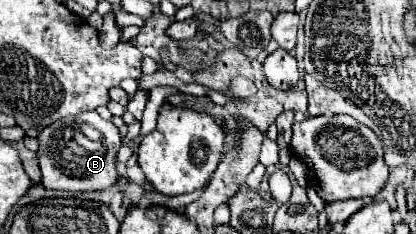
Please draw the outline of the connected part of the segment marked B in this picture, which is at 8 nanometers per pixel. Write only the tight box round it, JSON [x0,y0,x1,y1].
[36,111,122,195]

